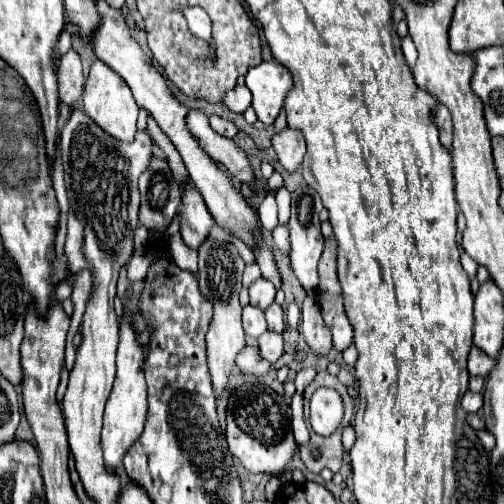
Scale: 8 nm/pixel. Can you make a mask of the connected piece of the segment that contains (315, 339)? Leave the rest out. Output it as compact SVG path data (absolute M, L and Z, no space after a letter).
M305 296L301 308L302 333L309 348L317 356L325 356L332 348L332 336L318 309L315 298Z

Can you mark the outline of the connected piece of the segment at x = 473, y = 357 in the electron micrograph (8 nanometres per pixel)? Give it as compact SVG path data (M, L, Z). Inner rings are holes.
M471 348L471 354L469 354L469 374L471 376L487 378L487 374L493 366L495 366L493 358L483 354L483 350L479 350L479 348Z

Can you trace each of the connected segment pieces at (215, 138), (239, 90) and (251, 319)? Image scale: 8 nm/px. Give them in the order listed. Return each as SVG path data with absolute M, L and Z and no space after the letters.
M191 110L189 116L187 116L187 120L189 120L191 134L197 138L197 142L201 144L201 148L207 150L213 156L213 160L225 164L225 168L237 180L241 180L245 184L255 186L255 182L259 182L257 176L255 176L255 170L249 164L247 154L239 146L235 146L233 140L215 134L215 130L209 126L205 114L201 114L199 110Z
M235 86L233 90L229 90L223 98L223 106L229 108L231 112L245 112L251 106L251 94L247 86Z
M247 304L243 308L243 328L249 336L257 338L261 336L265 330L267 330L267 322L265 322L265 316L263 316L263 310L257 310L257 306L251 306Z

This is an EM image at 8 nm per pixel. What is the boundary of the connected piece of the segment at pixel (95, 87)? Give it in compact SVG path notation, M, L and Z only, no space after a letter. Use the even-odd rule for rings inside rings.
M95 60L85 84L85 92L83 92L83 104L85 104L85 114L97 124L101 126L109 136L121 140L121 142L133 142L135 132L137 132L137 112L139 106L129 90L129 86L123 82L123 78L119 74L115 74L113 70L109 70L109 66L105 66L101 60Z

